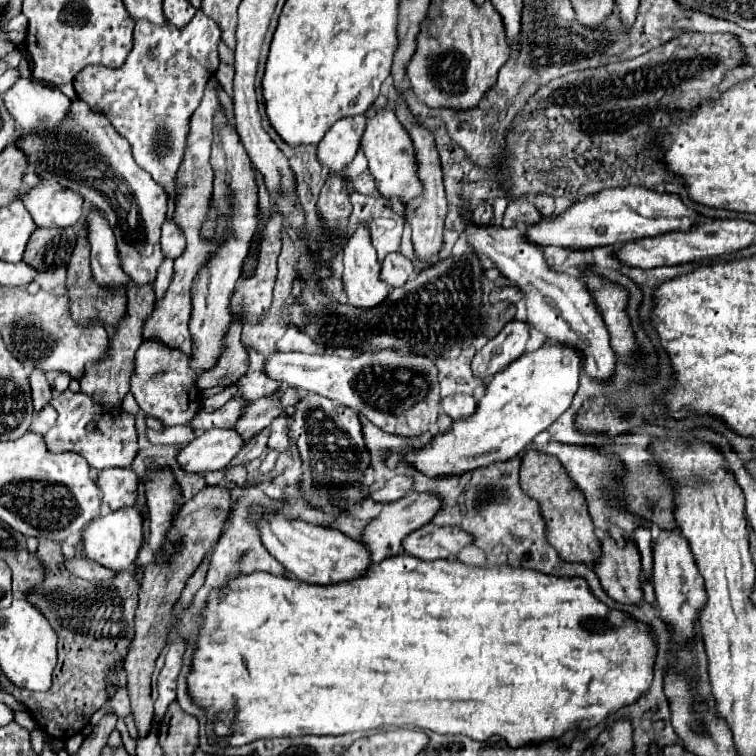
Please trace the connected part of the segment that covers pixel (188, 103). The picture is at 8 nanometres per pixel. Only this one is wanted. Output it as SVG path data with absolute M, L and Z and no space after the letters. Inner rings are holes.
M200 11L182 29L170 23L154 27L142 19L134 27L134 47L126 65L120 69L84 67L74 77L78 97L108 117L114 129L132 145L136 163L172 195L190 115L200 105L204 87L220 65L218 43L220 27Z

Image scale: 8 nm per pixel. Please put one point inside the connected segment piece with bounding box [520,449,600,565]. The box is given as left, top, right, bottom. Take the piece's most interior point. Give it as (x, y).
(569, 529)

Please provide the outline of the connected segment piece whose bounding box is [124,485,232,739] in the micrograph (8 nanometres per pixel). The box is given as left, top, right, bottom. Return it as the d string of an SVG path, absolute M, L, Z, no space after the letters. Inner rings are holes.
M220 485L204 487L198 495L194 495L190 501L186 501L180 507L178 515L176 515L174 527L168 533L168 537L170 539L180 539L182 545L180 545L178 551L174 551L174 557L170 559L170 563L156 563L156 561L152 561L152 563L148 563L144 567L142 589L140 589L140 605L138 605L138 611L136 611L136 637L134 637L134 643L130 647L128 657L124 661L126 675L128 675L128 693L130 693L130 703L132 703L132 715L134 715L140 739L148 735L150 723L152 723L152 715L154 715L154 703L150 699L150 677L152 677L156 659L162 653L162 647L166 643L166 637L164 637L166 623L170 623L168 629L172 629L178 623L180 613L190 607L196 591L204 585L206 569L208 569L208 563L210 563L210 555L208 553L214 549L214 545L218 543L218 537L224 531L226 519L230 515L230 505L232 505L230 489L220 487ZM206 555L208 555L208 559L202 561Z

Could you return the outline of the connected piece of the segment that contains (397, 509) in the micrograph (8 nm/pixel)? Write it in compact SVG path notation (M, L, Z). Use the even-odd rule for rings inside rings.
M412 491L408 493L404 499L398 499L394 503L388 503L382 513L364 529L364 539L362 543L366 543L366 547L370 549L372 553L372 563L380 563L388 557L394 557L398 553L404 553L404 547L402 547L402 541L408 533L412 533L414 529L426 525L432 521L432 517L442 509L442 497L432 493L432 491L426 491L426 493L418 493L418 491Z

